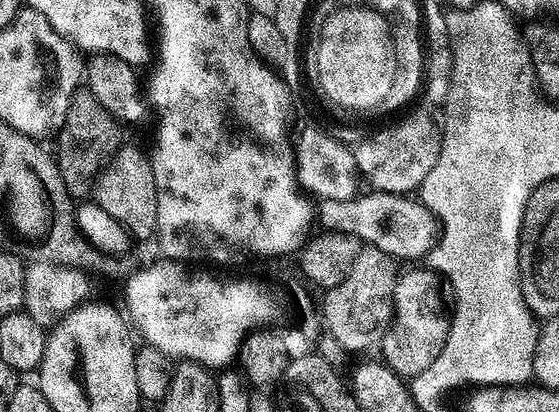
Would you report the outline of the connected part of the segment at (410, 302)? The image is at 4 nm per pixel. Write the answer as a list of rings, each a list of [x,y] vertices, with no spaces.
[[[406,272],[393,281],[393,316],[382,333],[380,360],[397,376],[403,378],[413,378],[428,370],[428,366],[436,362],[446,341],[448,320],[444,312],[442,316],[439,281],[433,275],[430,276],[425,276],[422,272]]]

